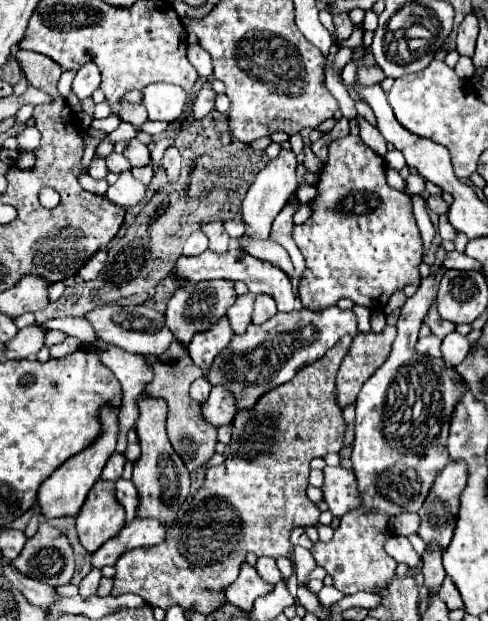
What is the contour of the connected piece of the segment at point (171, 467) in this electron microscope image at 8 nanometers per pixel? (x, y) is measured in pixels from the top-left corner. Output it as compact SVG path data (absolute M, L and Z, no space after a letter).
M142 397L138 401L140 417L136 421L136 433L140 439L142 455L134 463L132 483L138 489L138 507L136 515L142 519L158 519L164 525L170 525L178 519L182 505L188 499L190 491L190 471L186 469L184 461L172 449L166 437L166 401L164 399L150 399Z

